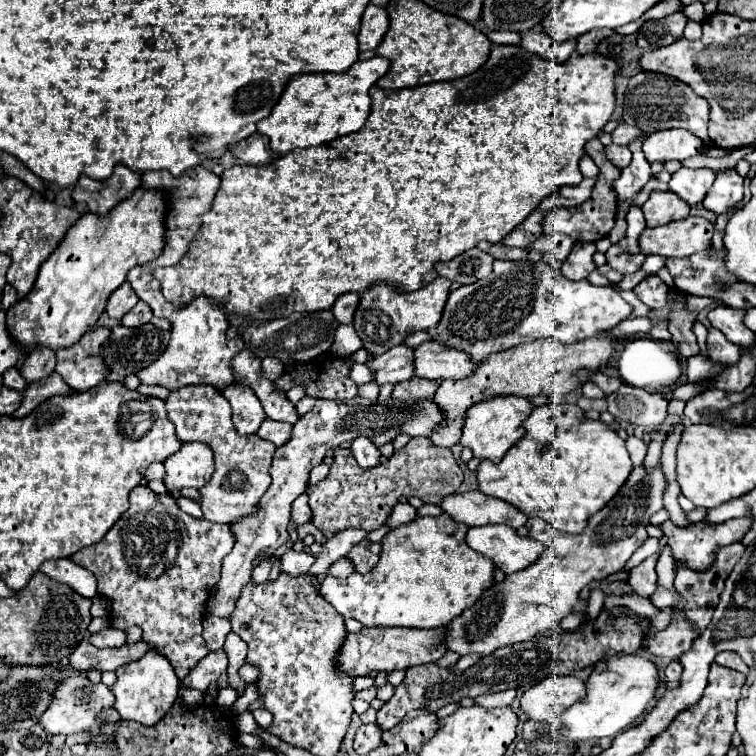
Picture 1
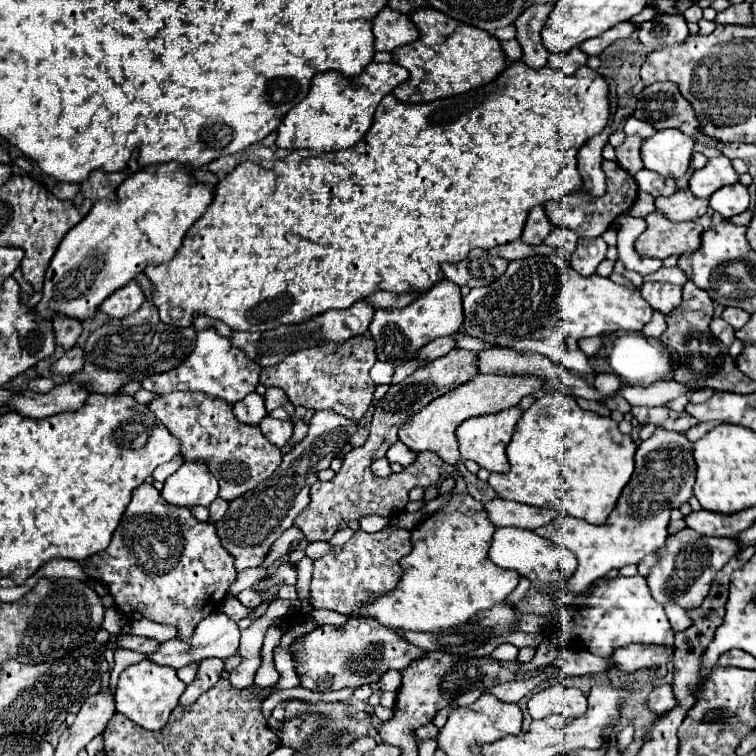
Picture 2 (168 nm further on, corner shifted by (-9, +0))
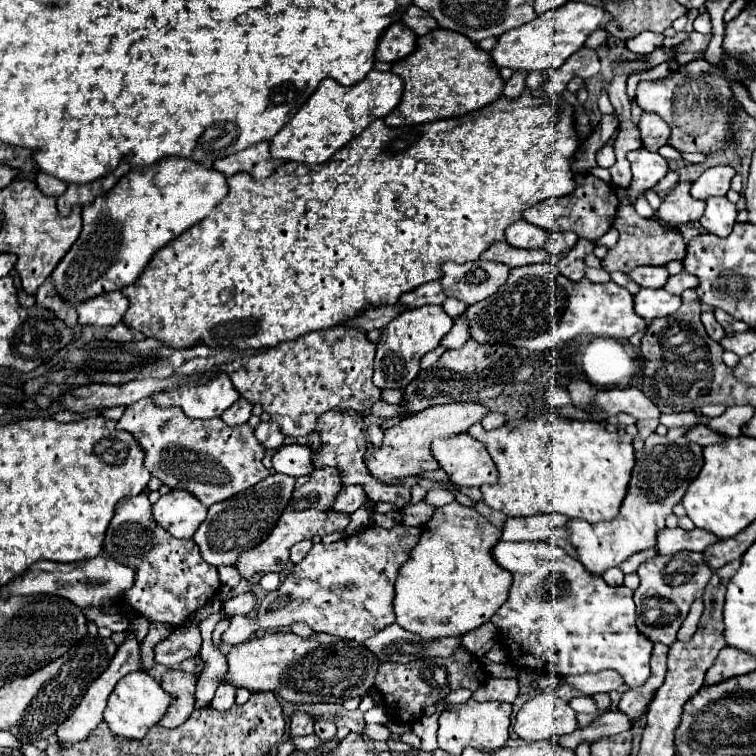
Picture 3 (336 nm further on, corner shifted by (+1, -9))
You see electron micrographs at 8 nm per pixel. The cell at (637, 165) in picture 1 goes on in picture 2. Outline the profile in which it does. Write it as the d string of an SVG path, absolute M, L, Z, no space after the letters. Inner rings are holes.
M629 117L627 119L627 123L625 123L625 129L623 129L627 135L641 135L643 139L647 139L647 137L651 137L651 135L655 135L655 129L651 129L651 127L647 127L643 121L639 121L639 119L635 119L635 117Z

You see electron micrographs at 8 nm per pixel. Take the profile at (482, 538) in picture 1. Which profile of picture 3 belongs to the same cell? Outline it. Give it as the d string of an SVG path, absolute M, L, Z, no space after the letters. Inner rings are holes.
M497 542L493 546L493 558L513 574L509 598L493 614L491 622L499 628L515 666L543 670L547 664L555 664L559 674L585 674L611 668L623 676L629 688L639 688L649 680L653 642L635 624L633 590L627 586L609 586L603 578L593 578L579 560L571 558L559 546L545 542Z

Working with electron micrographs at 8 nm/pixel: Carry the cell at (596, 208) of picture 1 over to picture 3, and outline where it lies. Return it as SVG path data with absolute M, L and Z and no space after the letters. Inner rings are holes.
M575 174L575 182L577 182L577 188L573 190L573 194L545 200L545 202L525 210L523 220L527 220L529 224L535 224L547 232L571 230L579 238L589 238L589 240L597 240L599 236L603 236L613 226L613 220L617 214L619 198L615 194L615 188L593 174Z

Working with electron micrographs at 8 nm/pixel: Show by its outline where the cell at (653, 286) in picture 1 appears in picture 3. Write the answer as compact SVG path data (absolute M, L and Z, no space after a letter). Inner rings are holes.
M641 288L635 296L635 310L645 322L651 322L661 316L671 316L681 306L681 298L667 294L665 290L651 290Z

